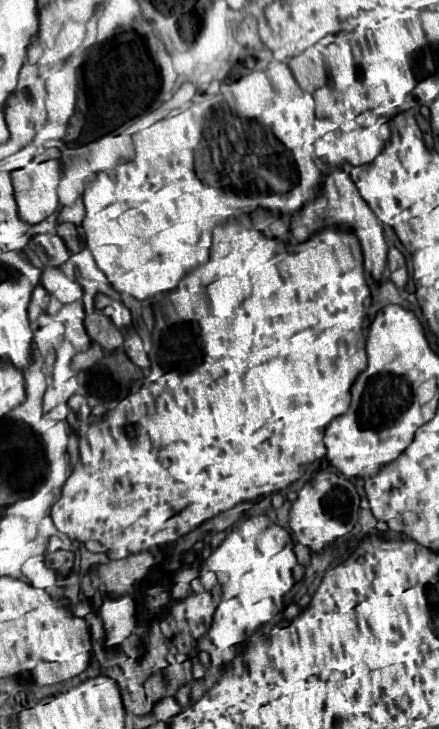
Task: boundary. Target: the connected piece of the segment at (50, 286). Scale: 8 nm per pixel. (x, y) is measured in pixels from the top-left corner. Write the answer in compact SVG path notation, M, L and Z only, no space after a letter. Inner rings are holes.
M49 266L45 268L43 276L41 276L41 284L45 286L45 290L55 296L57 300L61 300L63 304L69 304L69 302L75 302L83 296L83 288L75 282L75 280L69 280L61 268L57 266Z

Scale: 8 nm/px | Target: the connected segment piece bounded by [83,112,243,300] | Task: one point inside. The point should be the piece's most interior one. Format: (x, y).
(151, 234)

